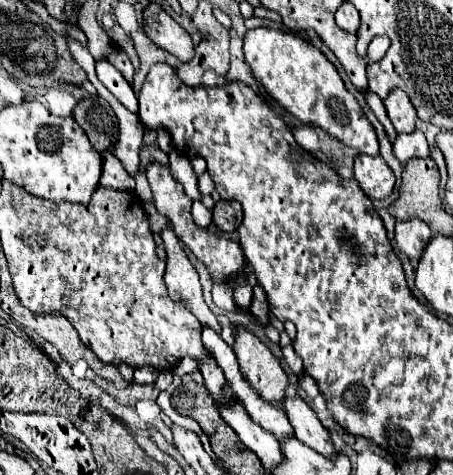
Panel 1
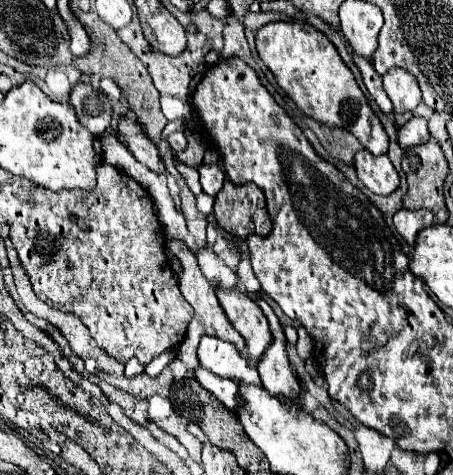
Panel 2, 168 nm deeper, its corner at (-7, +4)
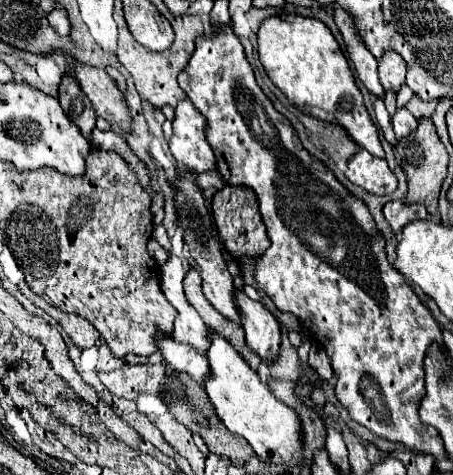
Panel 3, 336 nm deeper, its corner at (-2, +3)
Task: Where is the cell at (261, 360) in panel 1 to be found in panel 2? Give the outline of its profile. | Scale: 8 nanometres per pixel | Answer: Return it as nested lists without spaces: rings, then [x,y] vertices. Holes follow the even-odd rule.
[[[216,287],[216,297],[234,329],[246,339],[246,353],[254,359],[260,359],[260,355],[272,343],[268,319],[264,317],[262,309],[240,287]]]

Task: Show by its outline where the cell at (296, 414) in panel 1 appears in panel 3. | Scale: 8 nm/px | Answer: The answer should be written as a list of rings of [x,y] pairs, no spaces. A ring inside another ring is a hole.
[[[237,292],[239,310],[243,312],[243,330],[249,348],[265,362],[275,362],[281,352],[281,326],[275,316],[245,292]]]

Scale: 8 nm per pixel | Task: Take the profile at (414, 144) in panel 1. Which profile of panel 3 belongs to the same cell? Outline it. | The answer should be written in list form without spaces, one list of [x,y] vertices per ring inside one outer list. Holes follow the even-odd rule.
[[[399,108],[395,112],[395,116],[391,118],[391,124],[393,124],[397,140],[401,140],[403,136],[409,136],[417,128],[417,120],[415,120],[415,116],[407,108]]]

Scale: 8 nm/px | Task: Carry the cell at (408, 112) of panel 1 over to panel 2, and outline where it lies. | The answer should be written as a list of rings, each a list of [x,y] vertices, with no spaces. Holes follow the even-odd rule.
[[[394,67],[392,71],[388,71],[382,77],[384,83],[384,91],[388,93],[390,101],[394,103],[394,111],[402,113],[406,109],[414,111],[416,105],[422,99],[420,87],[416,83],[416,77],[410,71],[404,71],[400,67]]]

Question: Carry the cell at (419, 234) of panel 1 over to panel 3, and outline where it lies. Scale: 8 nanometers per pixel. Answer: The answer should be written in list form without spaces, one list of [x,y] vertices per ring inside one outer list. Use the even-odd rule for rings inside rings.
[[[401,200],[387,202],[385,208],[383,208],[383,212],[385,212],[385,218],[387,218],[389,226],[393,228],[395,236],[399,236],[401,230],[403,230],[403,226],[407,226],[409,222],[413,222],[413,220],[425,220],[427,218],[427,210],[423,208],[423,204],[411,204],[411,206],[407,206]]]

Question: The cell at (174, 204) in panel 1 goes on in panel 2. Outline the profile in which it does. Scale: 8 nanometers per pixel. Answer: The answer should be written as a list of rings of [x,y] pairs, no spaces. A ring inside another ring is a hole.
[[[120,117],[118,119],[118,133],[120,137],[126,141],[128,149],[132,151],[132,155],[142,163],[146,165],[148,169],[156,171],[156,173],[162,173],[162,159],[158,155],[158,149],[156,145],[146,137],[144,129],[132,121],[130,117]]]

